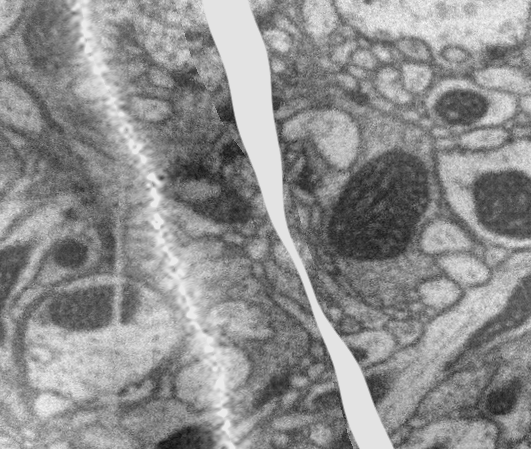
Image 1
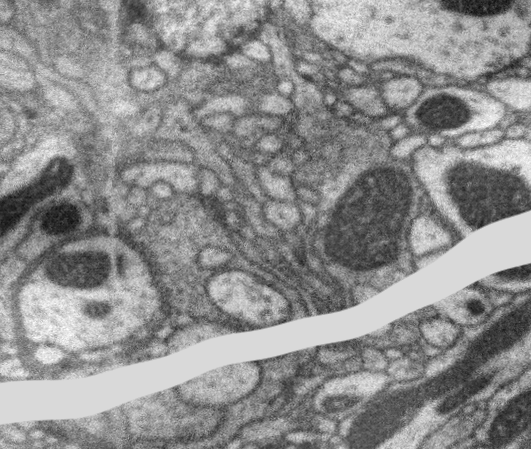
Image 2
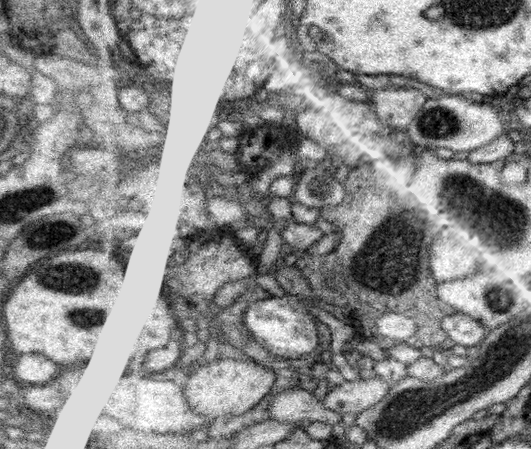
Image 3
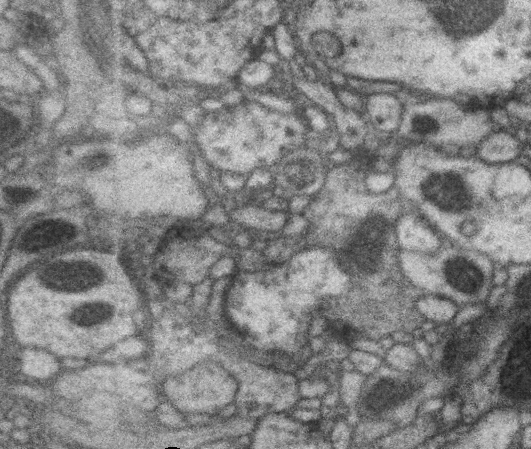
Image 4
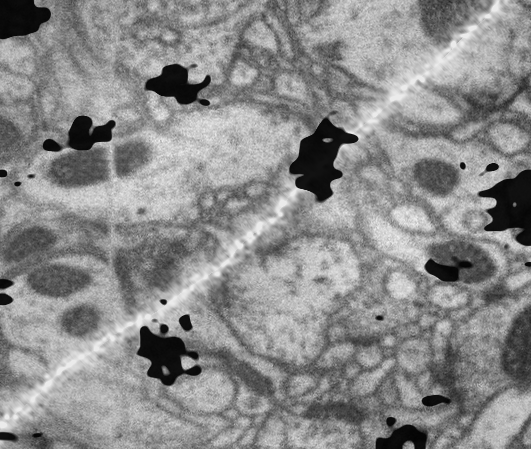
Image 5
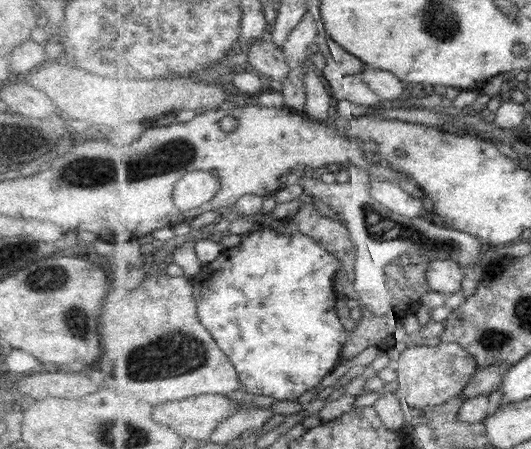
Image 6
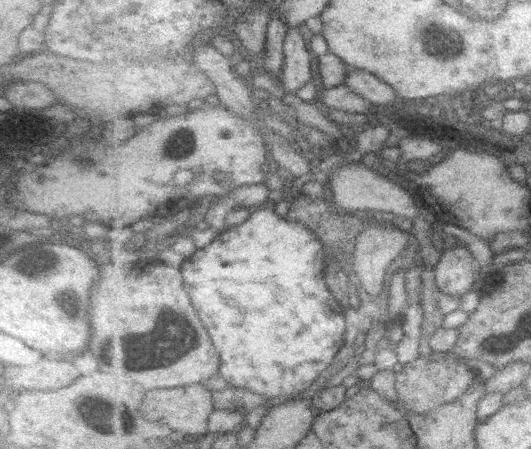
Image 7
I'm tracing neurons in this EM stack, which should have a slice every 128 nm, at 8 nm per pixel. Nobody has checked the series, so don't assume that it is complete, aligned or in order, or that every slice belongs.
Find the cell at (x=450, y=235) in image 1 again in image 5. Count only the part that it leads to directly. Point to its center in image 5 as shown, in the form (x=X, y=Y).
(x=417, y=220)

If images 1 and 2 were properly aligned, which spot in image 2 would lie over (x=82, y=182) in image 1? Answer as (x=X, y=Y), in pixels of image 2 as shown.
(x=76, y=141)

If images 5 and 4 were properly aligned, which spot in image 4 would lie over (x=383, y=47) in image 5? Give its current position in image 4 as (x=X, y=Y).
(x=389, y=41)

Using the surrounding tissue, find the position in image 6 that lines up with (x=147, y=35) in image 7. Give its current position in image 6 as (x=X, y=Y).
(x=150, y=46)

